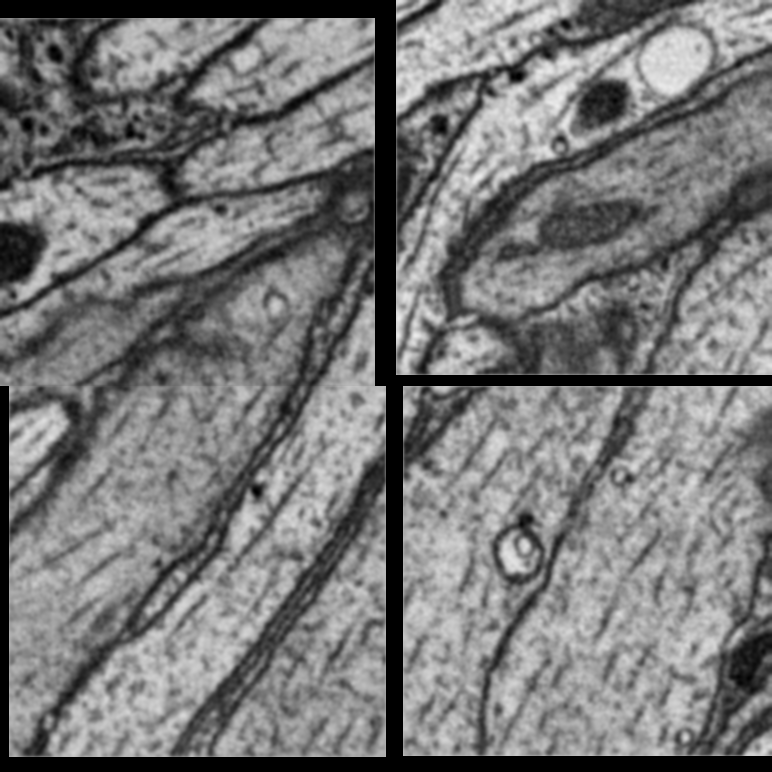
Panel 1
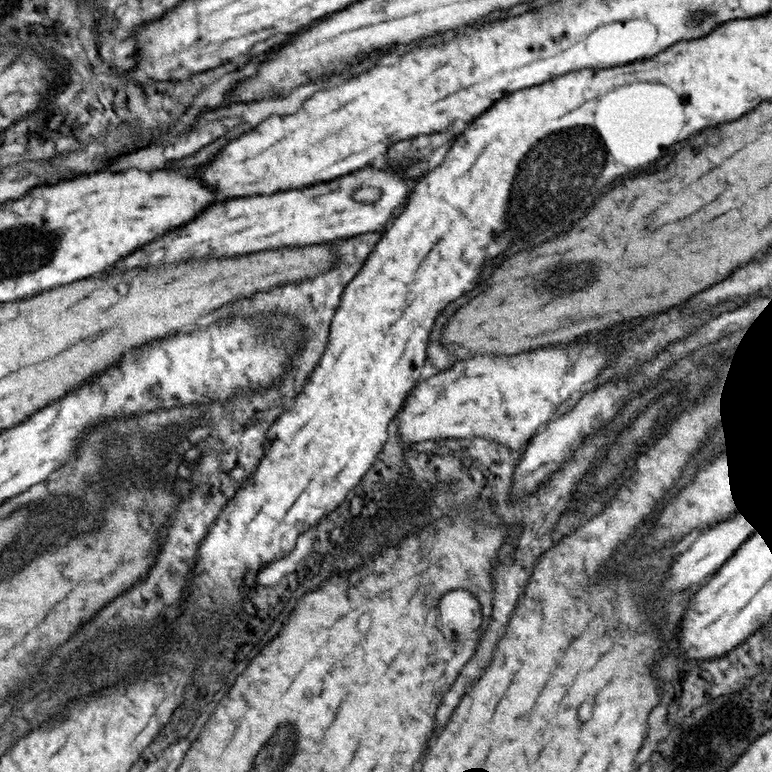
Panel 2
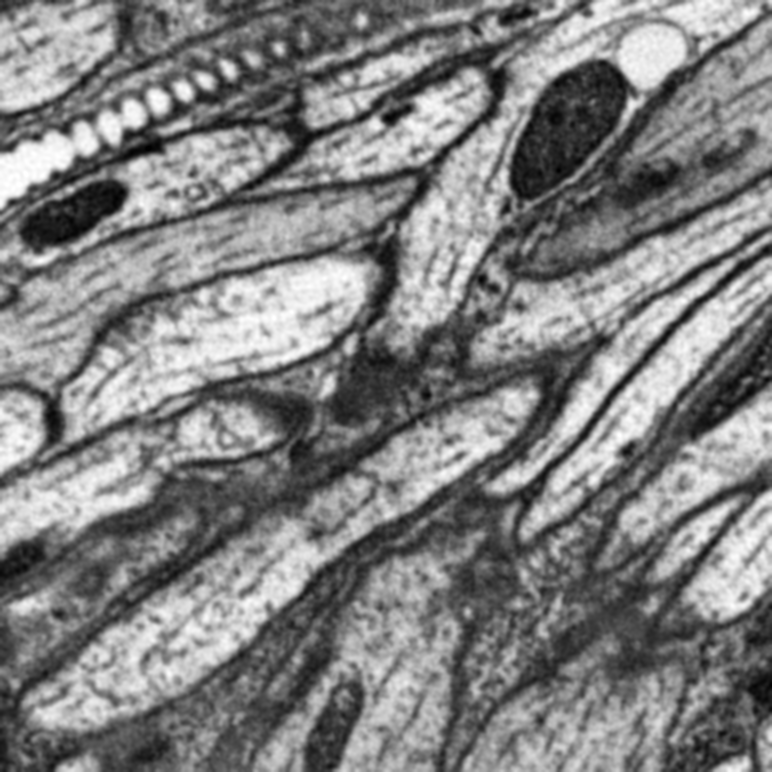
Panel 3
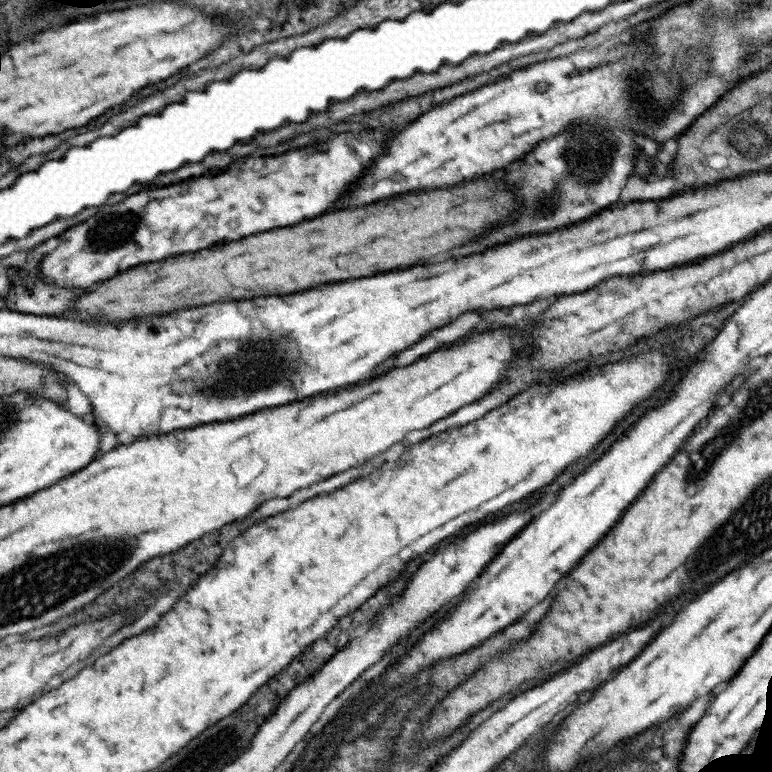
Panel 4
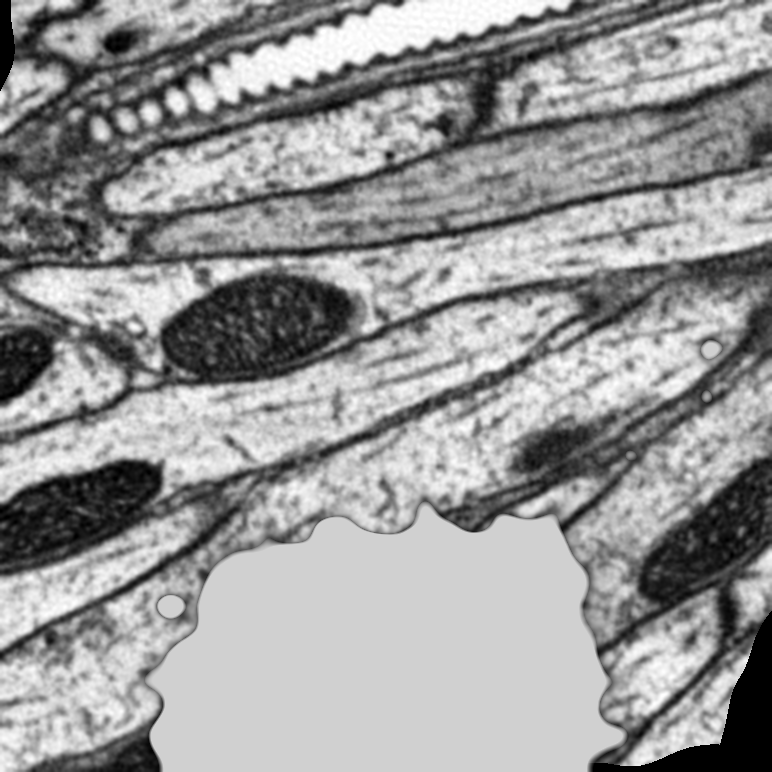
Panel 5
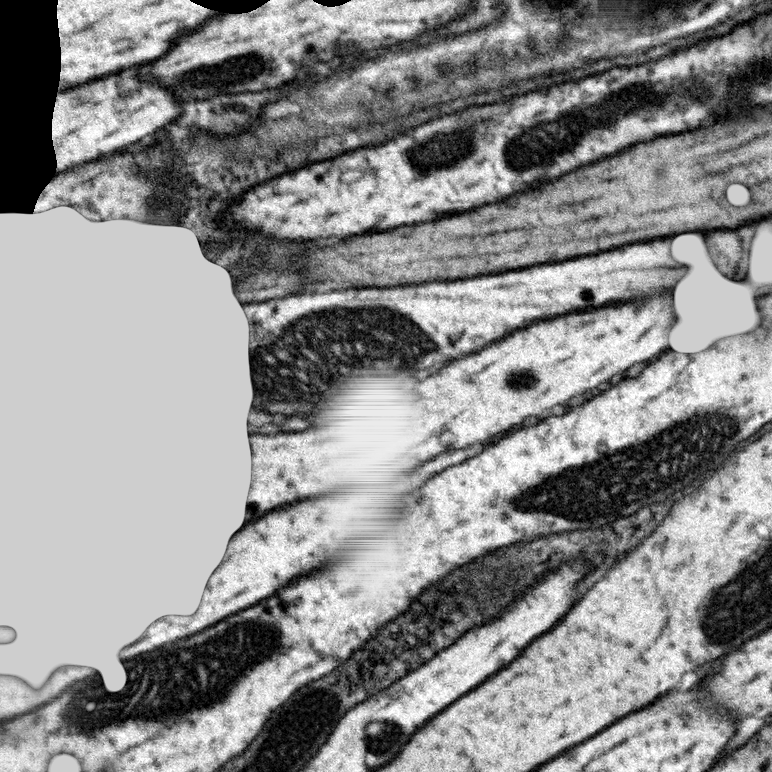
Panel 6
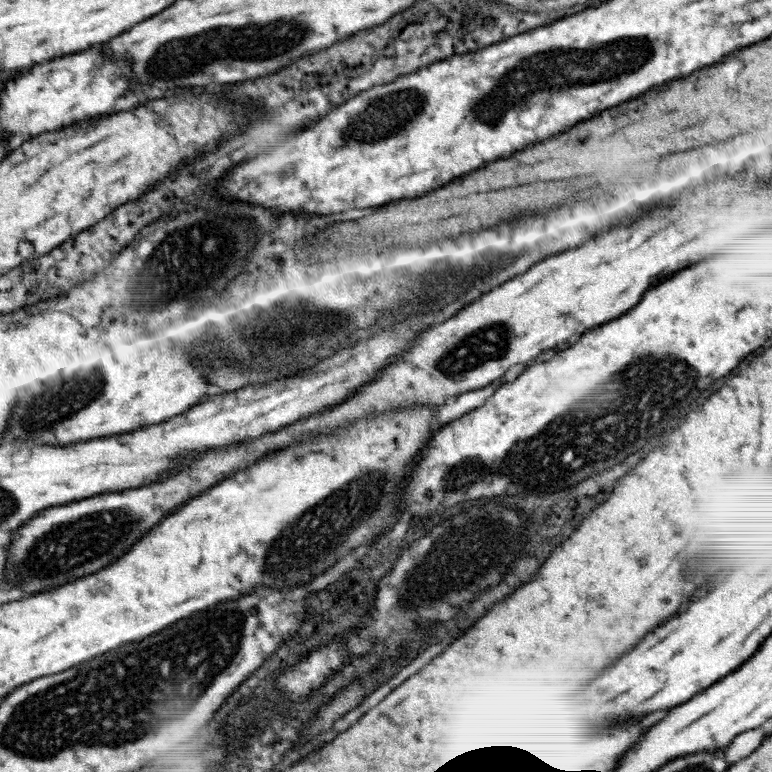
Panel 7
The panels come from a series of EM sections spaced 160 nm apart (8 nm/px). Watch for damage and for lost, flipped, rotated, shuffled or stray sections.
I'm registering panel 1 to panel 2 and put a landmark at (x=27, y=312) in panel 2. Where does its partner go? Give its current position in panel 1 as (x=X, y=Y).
(x=49, y=297)

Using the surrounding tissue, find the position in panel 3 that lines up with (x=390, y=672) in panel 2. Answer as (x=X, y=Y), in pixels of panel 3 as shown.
(x=446, y=623)

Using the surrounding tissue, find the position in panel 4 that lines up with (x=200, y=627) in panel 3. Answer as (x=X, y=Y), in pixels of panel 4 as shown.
(x=200, y=667)

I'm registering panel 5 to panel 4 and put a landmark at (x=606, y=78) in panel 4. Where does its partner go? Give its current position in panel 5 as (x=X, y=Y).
(x=626, y=68)

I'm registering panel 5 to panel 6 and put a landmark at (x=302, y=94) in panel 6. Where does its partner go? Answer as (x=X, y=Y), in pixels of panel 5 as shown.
(x=242, y=52)

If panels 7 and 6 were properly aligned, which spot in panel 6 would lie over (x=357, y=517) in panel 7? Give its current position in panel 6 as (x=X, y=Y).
(x=407, y=532)

